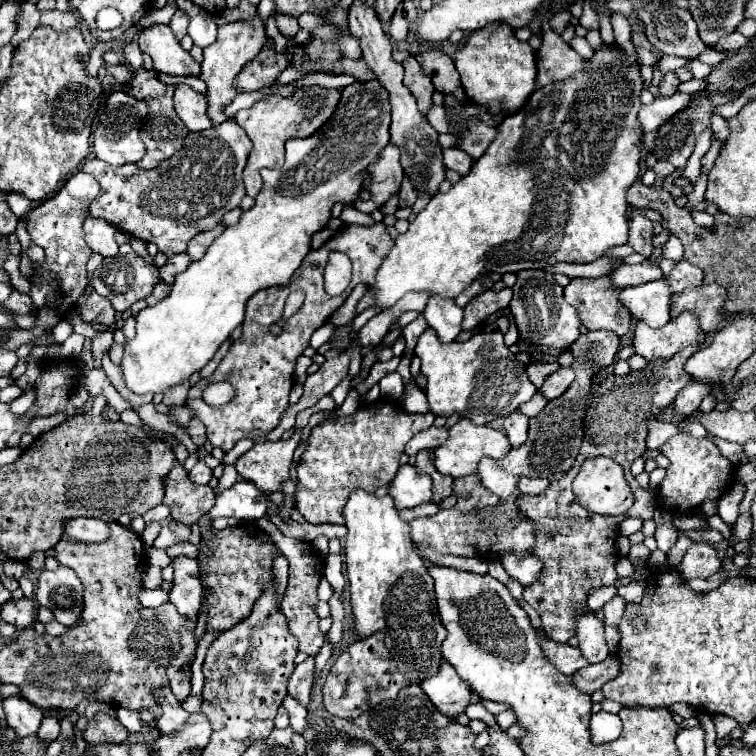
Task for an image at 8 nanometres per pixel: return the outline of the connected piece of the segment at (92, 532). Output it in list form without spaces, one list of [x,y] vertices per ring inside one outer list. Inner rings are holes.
[[[80,517],[66,523],[66,535],[84,543],[102,543],[110,537],[110,529],[108,529],[108,521],[104,519]]]

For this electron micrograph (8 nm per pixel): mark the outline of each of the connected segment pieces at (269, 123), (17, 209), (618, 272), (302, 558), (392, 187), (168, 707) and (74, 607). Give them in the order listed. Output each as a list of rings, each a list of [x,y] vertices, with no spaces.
[[[306,87],[306,89],[300,89],[288,97],[282,97],[282,95],[264,97],[262,101],[254,103],[250,109],[242,109],[234,115],[236,123],[242,125],[242,129],[246,131],[246,135],[254,143],[248,163],[246,163],[246,169],[244,169],[246,195],[250,195],[250,197],[258,195],[258,191],[262,187],[262,177],[258,173],[260,169],[264,169],[264,167],[280,169],[284,165],[284,143],[288,139],[310,137],[312,133],[316,133],[332,117],[338,101],[340,101],[338,89],[312,87],[312,93],[308,93],[308,87]]]
[[[10,193],[7,202],[9,203],[10,209],[12,209],[12,213],[14,213],[16,217],[24,217],[24,215],[30,211],[30,207],[32,207],[32,203],[21,193]]]
[[[648,259],[646,263],[640,263],[640,265],[622,265],[622,267],[614,269],[608,277],[612,281],[612,287],[624,289],[630,285],[642,285],[652,279],[660,279],[662,271],[654,261]]]
[[[268,515],[264,519],[258,521],[258,525],[270,535],[270,539],[276,543],[276,547],[280,549],[280,553],[290,561],[290,575],[288,575],[288,587],[284,591],[284,597],[282,597],[282,611],[288,619],[288,627],[292,629],[292,635],[298,639],[298,651],[304,651],[306,655],[314,657],[320,653],[322,645],[324,645],[324,639],[326,635],[320,631],[318,623],[320,623],[320,617],[316,615],[316,605],[318,605],[318,585],[322,581],[322,569],[324,569],[324,559],[320,557],[320,553],[308,543],[308,541],[300,541],[300,539],[292,539],[292,537],[286,537],[270,519]]]
[[[388,143],[368,169],[372,173],[372,187],[368,187],[368,191],[372,193],[372,201],[382,205],[392,193],[400,189],[404,177],[404,171],[400,167],[400,147]]]
[[[170,687],[154,691],[154,695],[156,695],[156,699],[160,699],[160,707],[162,707],[162,717],[156,721],[156,727],[160,729],[160,733],[162,735],[180,733],[182,727],[186,725],[186,719],[190,713],[182,709],[180,701],[170,691]]]
[[[68,567],[42,571],[38,577],[36,599],[42,607],[52,609],[56,621],[66,627],[76,627],[84,609],[84,587],[78,575]]]

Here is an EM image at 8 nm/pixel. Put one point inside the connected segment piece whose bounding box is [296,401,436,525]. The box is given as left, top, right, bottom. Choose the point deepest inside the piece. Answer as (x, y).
(363, 450)

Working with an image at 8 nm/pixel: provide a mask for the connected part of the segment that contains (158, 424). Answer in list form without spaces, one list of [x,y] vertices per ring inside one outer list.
[[[148,403],[148,405],[144,405],[144,407],[136,409],[136,411],[138,411],[140,419],[144,419],[144,421],[146,421],[146,425],[150,425],[150,427],[152,427],[152,429],[156,429],[156,431],[162,431],[162,433],[170,433],[170,435],[174,435],[178,441],[182,441],[182,443],[186,445],[186,449],[188,449],[190,453],[194,453],[194,451],[196,451],[196,445],[194,445],[194,443],[192,443],[192,439],[188,437],[186,429],[184,429],[184,427],[180,427],[178,423],[174,423],[174,419],[172,419],[170,415],[158,413],[158,411],[156,411],[156,407],[154,407],[152,403]]]

